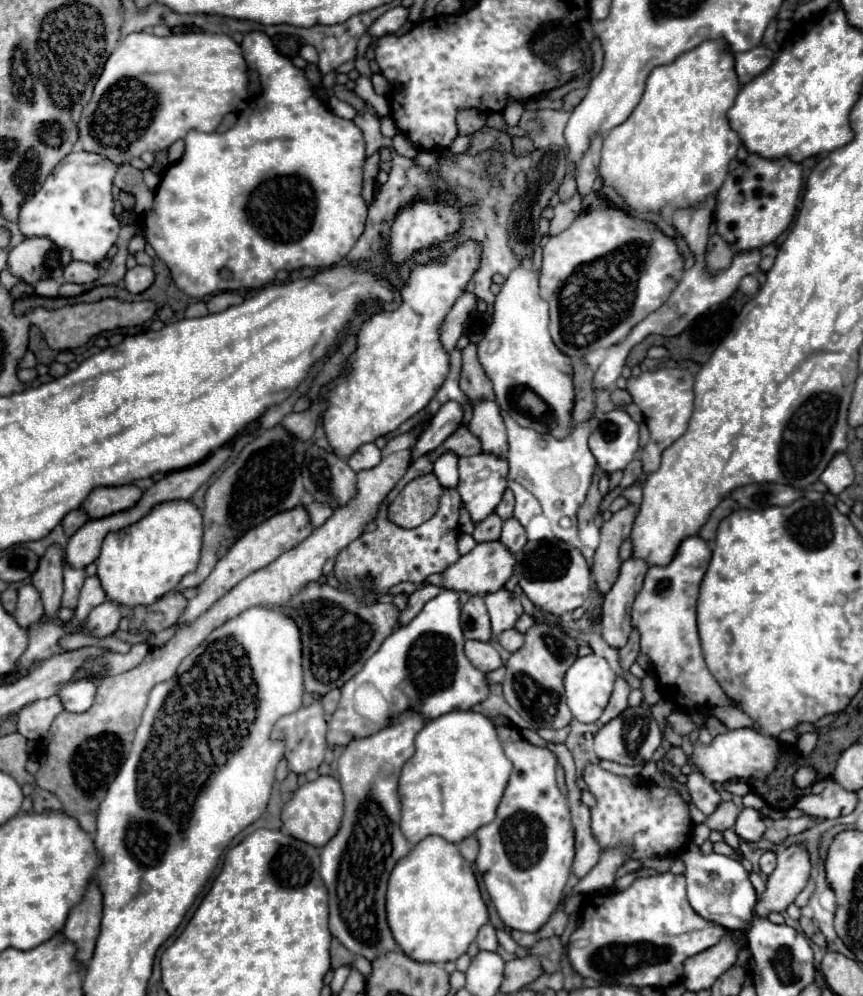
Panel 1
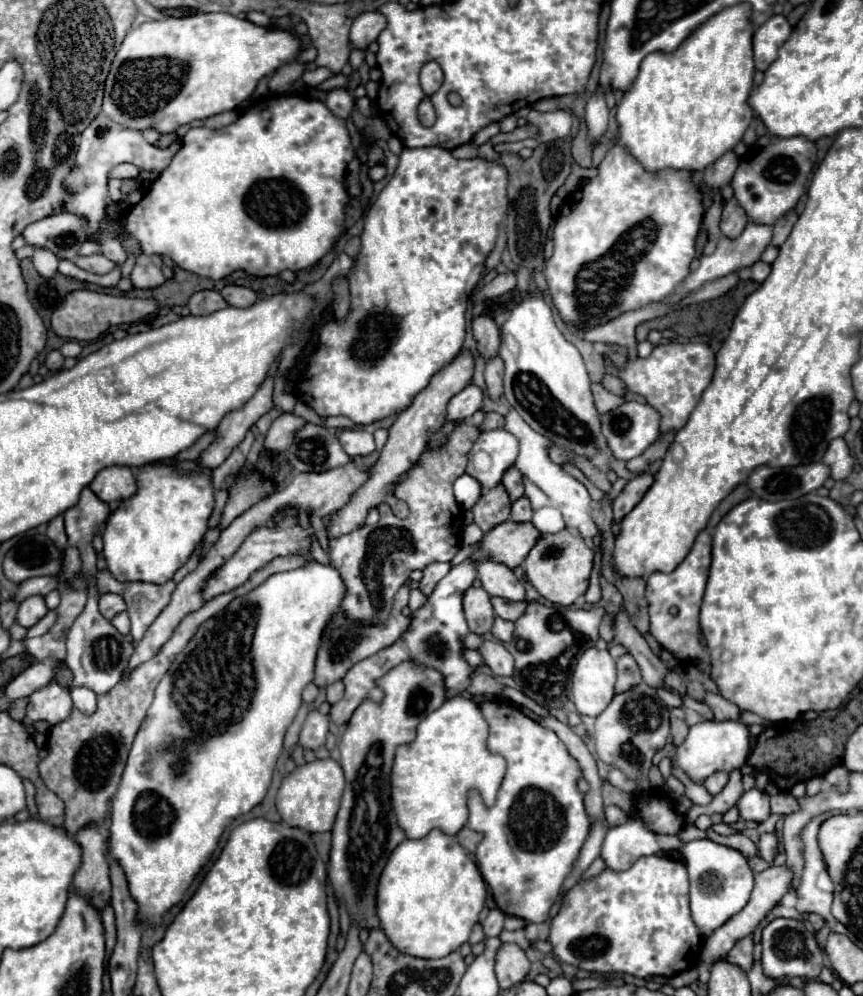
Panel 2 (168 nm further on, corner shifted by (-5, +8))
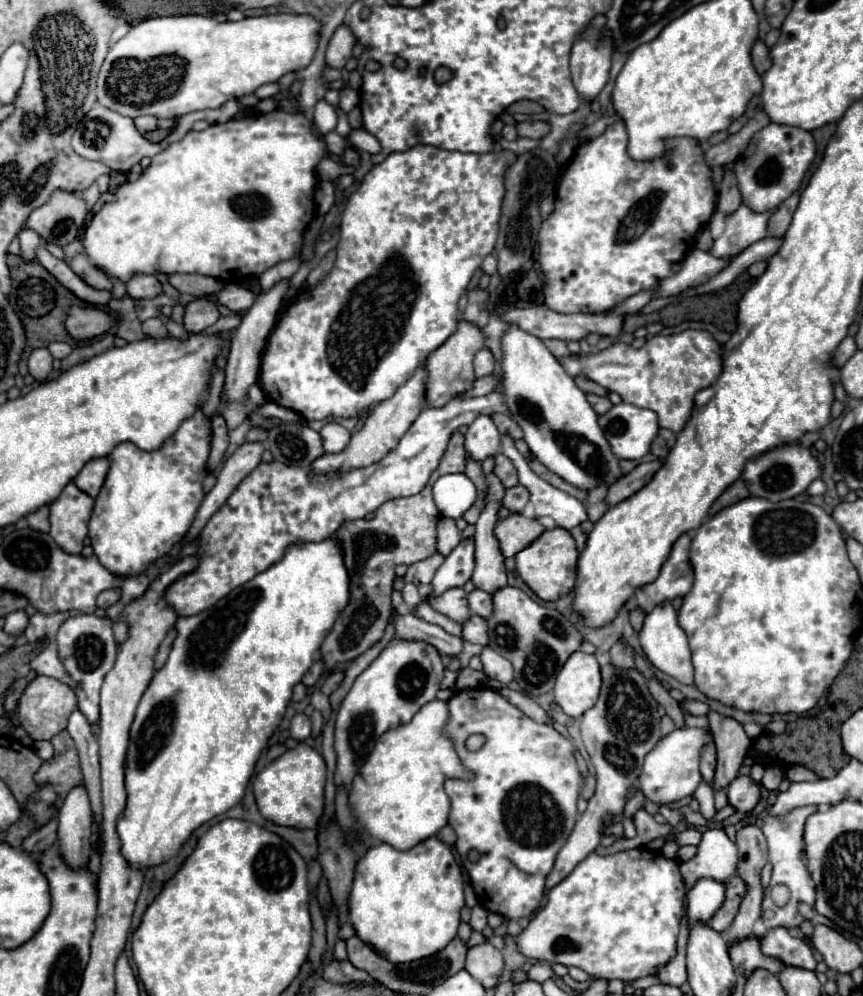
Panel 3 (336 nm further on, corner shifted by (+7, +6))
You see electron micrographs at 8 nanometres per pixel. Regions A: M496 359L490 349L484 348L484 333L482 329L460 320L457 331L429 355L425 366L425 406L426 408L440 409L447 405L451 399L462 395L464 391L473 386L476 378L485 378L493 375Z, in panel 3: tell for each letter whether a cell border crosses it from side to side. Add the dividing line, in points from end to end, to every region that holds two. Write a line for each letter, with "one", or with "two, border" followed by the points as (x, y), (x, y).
A: two, border (483, 348), (472, 359), (473, 371), (476, 377)

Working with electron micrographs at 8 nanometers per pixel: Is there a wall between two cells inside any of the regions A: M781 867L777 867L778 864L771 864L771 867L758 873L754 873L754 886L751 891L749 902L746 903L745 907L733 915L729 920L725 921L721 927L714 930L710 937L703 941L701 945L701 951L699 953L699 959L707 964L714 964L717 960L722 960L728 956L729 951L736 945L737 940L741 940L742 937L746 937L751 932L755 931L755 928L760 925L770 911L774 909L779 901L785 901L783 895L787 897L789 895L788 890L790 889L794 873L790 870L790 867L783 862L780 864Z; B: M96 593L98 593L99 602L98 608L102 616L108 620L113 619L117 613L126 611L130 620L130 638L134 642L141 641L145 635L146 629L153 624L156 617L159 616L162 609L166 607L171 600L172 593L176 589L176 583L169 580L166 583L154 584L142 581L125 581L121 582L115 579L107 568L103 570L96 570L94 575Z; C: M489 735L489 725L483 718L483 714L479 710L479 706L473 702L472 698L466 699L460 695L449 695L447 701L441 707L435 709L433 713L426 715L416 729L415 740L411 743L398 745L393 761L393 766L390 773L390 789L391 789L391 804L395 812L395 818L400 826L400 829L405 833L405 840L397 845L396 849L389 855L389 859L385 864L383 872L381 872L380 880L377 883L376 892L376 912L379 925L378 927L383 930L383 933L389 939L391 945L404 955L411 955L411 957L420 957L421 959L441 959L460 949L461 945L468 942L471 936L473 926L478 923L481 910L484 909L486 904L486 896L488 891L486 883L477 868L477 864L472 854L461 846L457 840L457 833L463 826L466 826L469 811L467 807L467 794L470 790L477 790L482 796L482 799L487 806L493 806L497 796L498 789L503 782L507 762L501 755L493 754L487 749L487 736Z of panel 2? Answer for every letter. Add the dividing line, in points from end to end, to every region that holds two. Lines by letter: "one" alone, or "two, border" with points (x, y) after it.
A: one
B: two, border (100, 596), (105, 592), (116, 592), (124, 600), (126, 610)
C: two, border (456, 836), (446, 834), (438, 828), (433, 828), (420, 838), (405, 838)

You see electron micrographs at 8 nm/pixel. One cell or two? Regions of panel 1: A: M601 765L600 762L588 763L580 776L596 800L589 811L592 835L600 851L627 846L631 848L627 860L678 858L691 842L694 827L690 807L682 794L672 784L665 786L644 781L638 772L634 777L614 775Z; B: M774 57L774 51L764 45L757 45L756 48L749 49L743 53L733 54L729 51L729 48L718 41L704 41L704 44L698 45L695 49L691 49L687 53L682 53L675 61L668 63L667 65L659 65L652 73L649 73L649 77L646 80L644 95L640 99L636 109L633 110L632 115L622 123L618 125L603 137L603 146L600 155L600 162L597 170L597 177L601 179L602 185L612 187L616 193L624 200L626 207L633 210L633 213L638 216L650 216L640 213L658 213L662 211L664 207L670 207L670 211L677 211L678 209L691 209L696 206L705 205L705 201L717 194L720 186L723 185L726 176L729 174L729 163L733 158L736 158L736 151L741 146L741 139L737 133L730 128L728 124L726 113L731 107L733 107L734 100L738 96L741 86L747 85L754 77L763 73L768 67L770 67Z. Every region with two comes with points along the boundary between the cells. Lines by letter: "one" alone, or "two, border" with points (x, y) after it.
A: one
B: two, border (733, 54), (733, 68), (740, 86)

